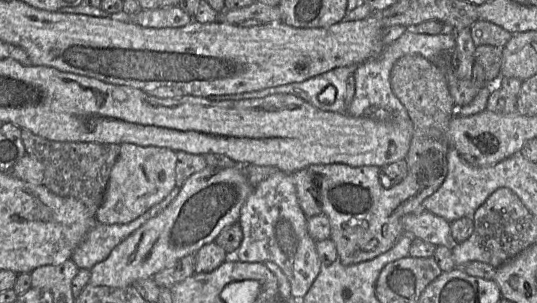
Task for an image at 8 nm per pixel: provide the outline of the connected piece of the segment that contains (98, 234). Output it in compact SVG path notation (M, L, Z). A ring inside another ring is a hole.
M175 186L165 199L130 223L112 225L96 223L74 250L71 259L79 269L92 269L97 263L104 261L118 244L166 209L177 197L180 188Z

